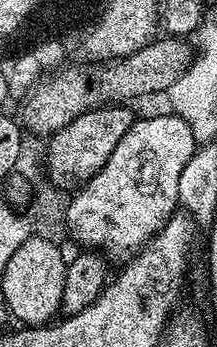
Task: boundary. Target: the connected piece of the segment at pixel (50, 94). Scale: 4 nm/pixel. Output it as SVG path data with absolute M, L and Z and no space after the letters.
M166 35L164 39L154 38L147 46L135 50L135 54L124 56L122 60L70 63L49 73L20 101L19 123L22 129L26 133L34 132L37 136L48 138L79 118L79 114L89 112L92 108L104 108L110 104L124 105L133 102L129 100L153 96L156 92L168 93L169 88L175 86L175 82L179 82L181 75L189 68L194 53L190 45L189 48L185 45L184 39L172 35Z

